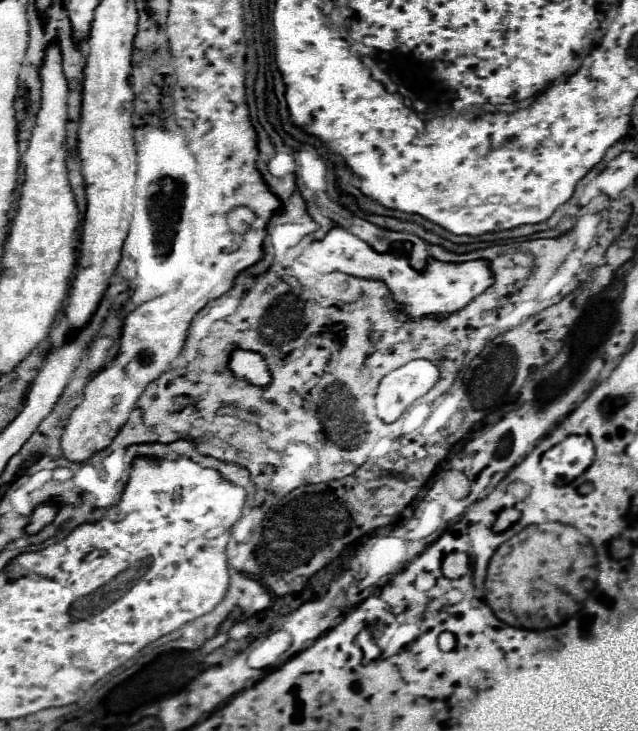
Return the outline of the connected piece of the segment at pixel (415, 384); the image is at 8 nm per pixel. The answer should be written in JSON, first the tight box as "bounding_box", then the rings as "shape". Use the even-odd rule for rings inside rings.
{"bounding_box":[376,368,440,422],"shape":[[[396,368],[386,374],[376,392],[376,414],[384,422],[394,422],[440,378],[438,368]]]}

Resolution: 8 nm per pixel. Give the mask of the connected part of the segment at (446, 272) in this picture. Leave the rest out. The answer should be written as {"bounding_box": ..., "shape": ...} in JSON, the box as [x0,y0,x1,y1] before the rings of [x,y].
{"bounding_box":[300,228,494,320],"shape":[[[332,228],[324,240],[312,242],[300,256],[312,270],[326,272],[344,272],[364,280],[380,280],[392,294],[394,304],[410,318],[418,320],[434,314],[438,320],[448,318],[450,314],[466,308],[478,294],[494,284],[494,272],[490,270],[488,260],[468,260],[468,262],[440,262],[428,258],[422,270],[410,266],[412,242],[392,242],[388,252],[376,252],[358,236],[346,232],[344,228]]]}

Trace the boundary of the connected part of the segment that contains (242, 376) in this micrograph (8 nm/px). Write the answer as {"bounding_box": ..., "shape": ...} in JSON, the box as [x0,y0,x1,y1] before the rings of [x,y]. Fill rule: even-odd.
{"bounding_box":[230,350,270,386],"shape":[[[234,350],[230,358],[230,370],[236,374],[238,380],[244,380],[248,384],[266,386],[270,382],[270,372],[266,368],[266,362],[260,354],[248,352],[248,350]]]}

